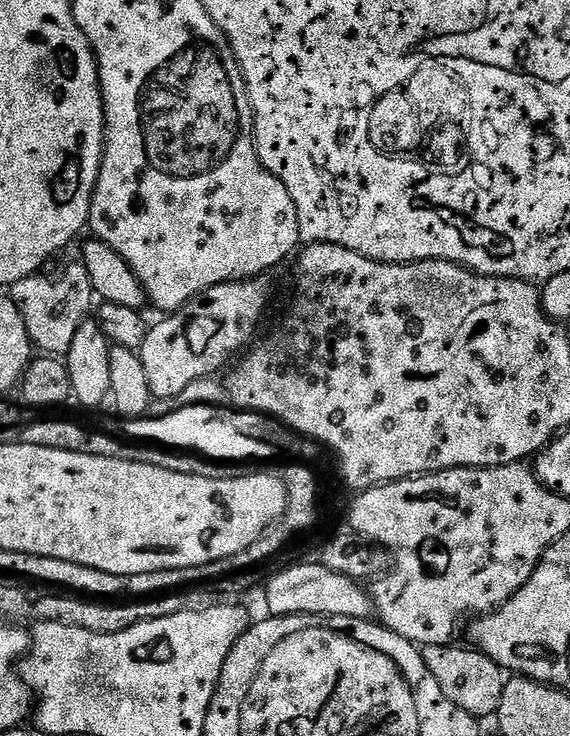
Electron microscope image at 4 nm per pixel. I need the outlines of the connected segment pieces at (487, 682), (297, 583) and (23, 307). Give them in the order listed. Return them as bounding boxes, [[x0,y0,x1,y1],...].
[[423,643,506,718],[263,564,374,620],[8,260,94,356]]

